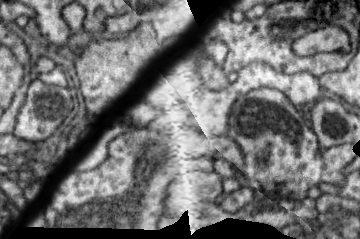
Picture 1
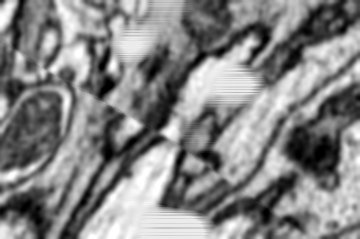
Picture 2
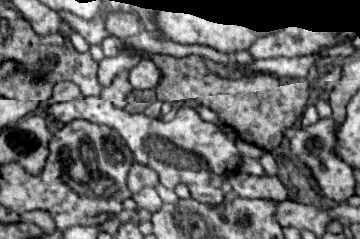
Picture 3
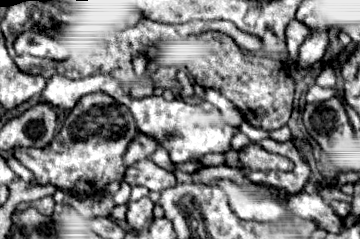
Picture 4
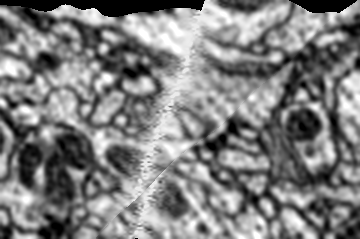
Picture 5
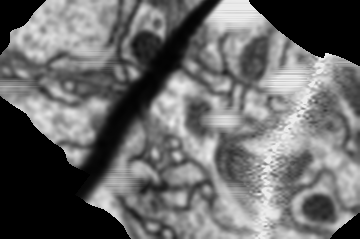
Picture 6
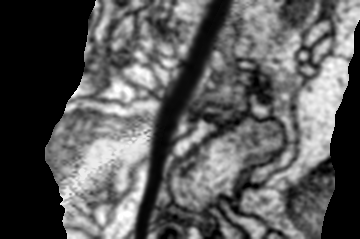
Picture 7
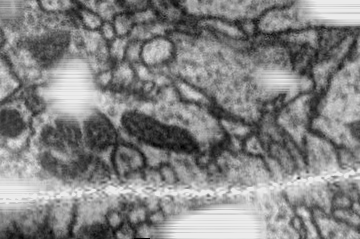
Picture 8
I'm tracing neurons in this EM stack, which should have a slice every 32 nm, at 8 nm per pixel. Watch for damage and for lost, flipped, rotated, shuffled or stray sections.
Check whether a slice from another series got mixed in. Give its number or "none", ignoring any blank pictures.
2

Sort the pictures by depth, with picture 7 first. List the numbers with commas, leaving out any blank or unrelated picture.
7, 4, 1, 6, 5, 3, 8

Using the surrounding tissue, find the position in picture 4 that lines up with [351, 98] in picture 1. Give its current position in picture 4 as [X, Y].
[17, 102]

